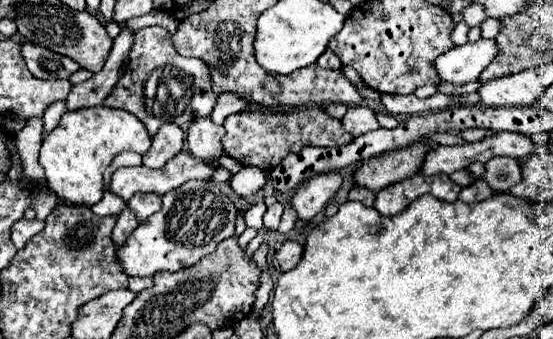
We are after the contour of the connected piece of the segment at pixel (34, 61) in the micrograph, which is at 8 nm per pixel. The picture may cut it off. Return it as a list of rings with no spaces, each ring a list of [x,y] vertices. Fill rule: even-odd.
[[[22,43],[20,53],[30,73],[38,79],[68,79],[80,69],[80,65],[76,65],[70,57],[64,57],[34,43]]]

